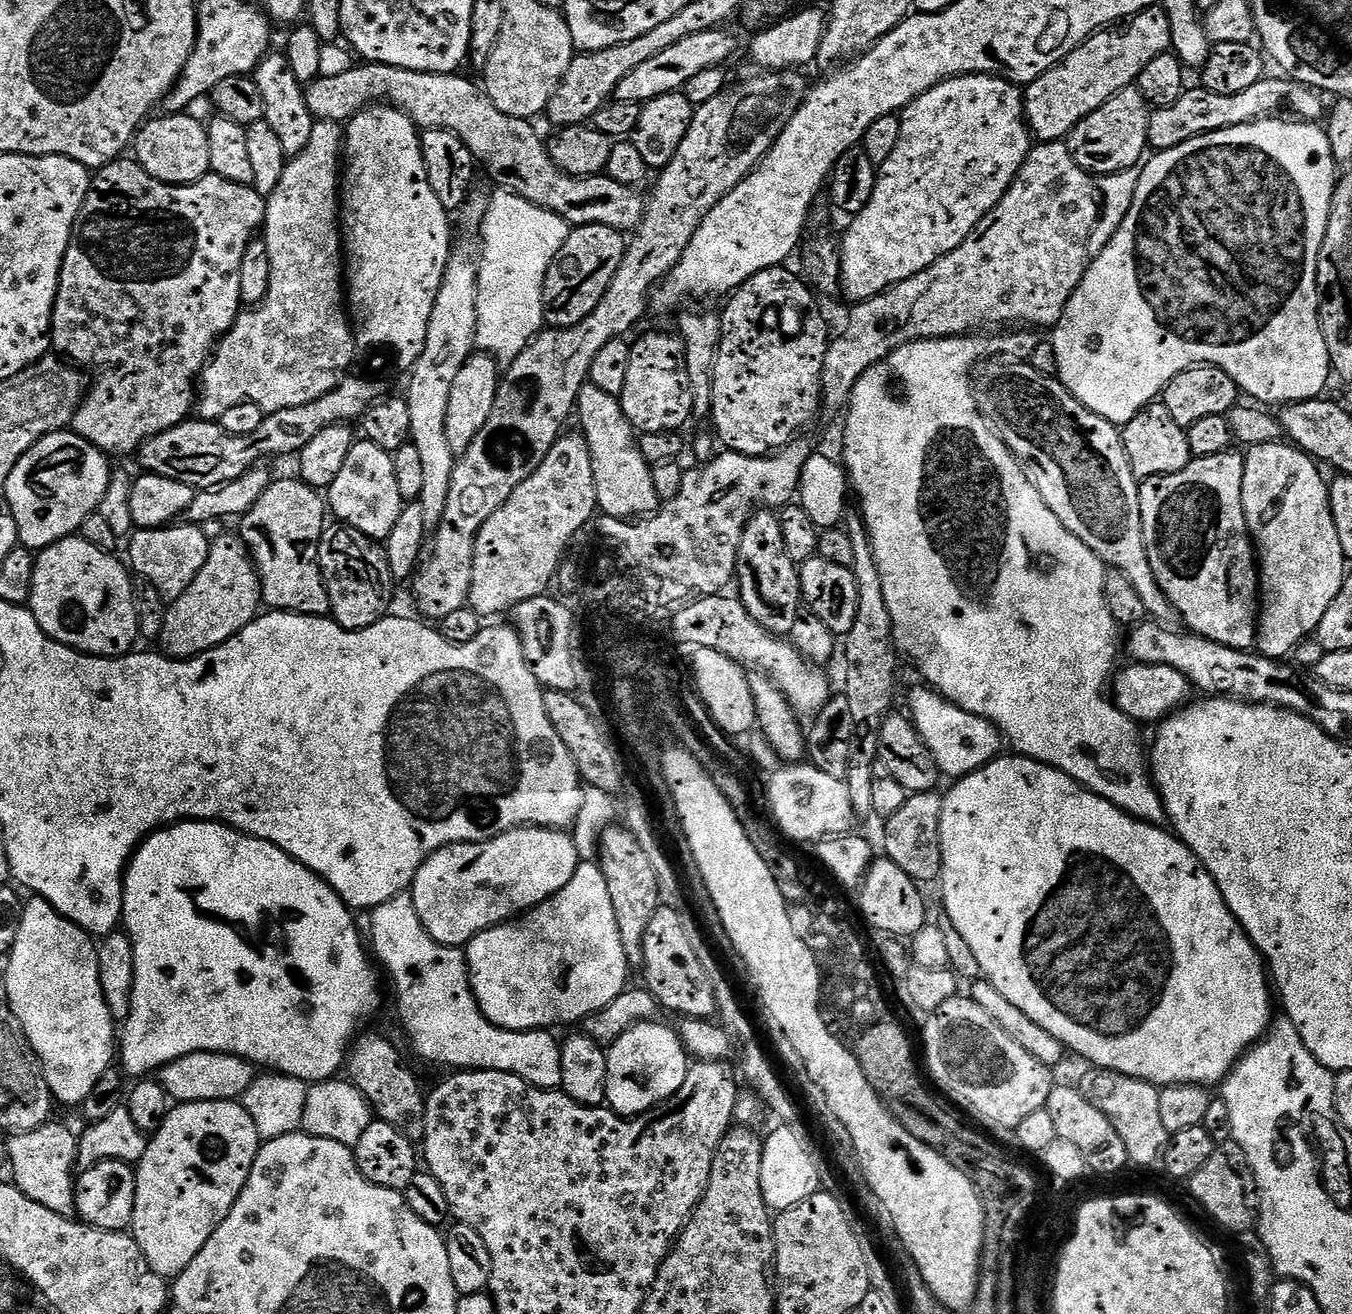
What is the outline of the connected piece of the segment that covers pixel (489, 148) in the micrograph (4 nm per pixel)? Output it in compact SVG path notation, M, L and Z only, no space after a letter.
M361 63L354 66L346 74L338 74L335 78L319 75L304 90L306 106L316 120L339 120L347 122L369 105L376 106L387 101L393 108L398 108L411 118L420 130L443 128L453 132L461 142L472 151L472 159L481 169L488 171L490 179L496 183L497 189L512 192L518 198L526 198L539 208L550 210L562 217L569 226L581 224L601 224L625 234L635 233L642 222L646 207L645 197L639 196L636 188L614 182L607 174L599 176L571 176L562 171L550 158L545 141L540 141L532 120L519 120L513 116L502 114L498 106L488 97L487 92L479 83L467 80L464 74L450 72L415 72L391 68L385 64Z

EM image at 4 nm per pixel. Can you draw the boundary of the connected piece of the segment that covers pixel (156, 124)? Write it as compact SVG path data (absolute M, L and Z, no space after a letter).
M160 114L149 119L141 127L134 137L134 159L137 164L142 165L146 174L150 174L156 180L161 180L163 184L193 184L209 175L212 172L210 166L210 138L205 121L195 120L192 114Z

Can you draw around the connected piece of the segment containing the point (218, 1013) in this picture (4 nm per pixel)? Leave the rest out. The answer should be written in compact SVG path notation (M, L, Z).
M186 820L153 832L132 853L124 874L122 924L125 924L123 927L132 940L134 950L134 986L132 1005L118 1036L118 1060L124 1063L123 1071L132 1078L144 1078L186 1054L228 1052L232 1056L241 1056L253 1066L261 1064L264 1067L261 1069L281 1076L293 1076L309 1082L333 1079L339 1073L336 1071L345 1067L346 1053L354 1037L361 1031L360 1023L370 1019L380 1008L377 969L370 959L369 949L360 945L360 932L352 916L353 909L340 899L339 894L322 877L316 876L278 846L259 840L257 836L246 836L214 820Z

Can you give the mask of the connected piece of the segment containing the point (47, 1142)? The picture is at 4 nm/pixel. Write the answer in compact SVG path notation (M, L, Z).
M49 1122L29 1132L18 1132L7 1137L8 1164L12 1167L11 1183L16 1185L26 1198L54 1210L54 1214L71 1217L76 1210L74 1169L76 1168L77 1133L72 1133L64 1124Z

